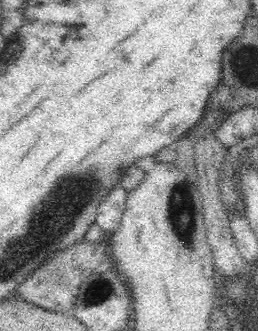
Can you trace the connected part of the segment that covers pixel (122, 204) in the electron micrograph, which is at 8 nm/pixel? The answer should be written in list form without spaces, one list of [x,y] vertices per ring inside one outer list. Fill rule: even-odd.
[[[115,186],[98,204],[95,222],[108,235],[120,229],[121,218],[126,208],[126,194],[126,189]]]

